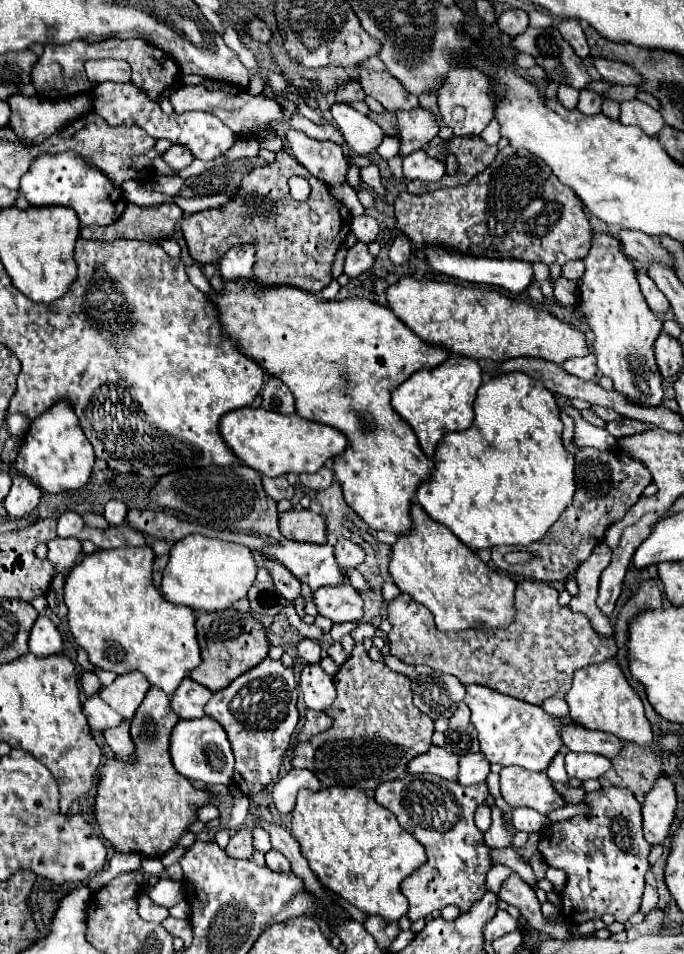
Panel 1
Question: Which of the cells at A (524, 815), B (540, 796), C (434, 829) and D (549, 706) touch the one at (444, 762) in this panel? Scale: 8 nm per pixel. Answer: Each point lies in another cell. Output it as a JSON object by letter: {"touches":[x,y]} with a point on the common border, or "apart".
{"A":"apart","B":"apart","C":{"touches":[432,773]},"D":"apart"}

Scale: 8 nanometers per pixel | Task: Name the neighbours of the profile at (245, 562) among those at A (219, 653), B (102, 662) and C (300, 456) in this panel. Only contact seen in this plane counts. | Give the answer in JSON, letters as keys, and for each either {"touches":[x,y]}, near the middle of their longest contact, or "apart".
{"A":{"touches":[214,611]},"B":{"touches":[175,603]},"C":"apart"}

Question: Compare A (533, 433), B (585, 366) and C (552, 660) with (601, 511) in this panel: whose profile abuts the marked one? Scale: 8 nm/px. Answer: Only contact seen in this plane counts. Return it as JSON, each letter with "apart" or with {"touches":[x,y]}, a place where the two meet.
{"A":{"touches":[574,461]},"B":"apart","C":{"touches":[533,579]}}

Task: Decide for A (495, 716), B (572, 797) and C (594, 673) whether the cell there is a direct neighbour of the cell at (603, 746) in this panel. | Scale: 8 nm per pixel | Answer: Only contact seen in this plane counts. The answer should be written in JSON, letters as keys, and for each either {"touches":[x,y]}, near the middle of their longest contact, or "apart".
{"A":{"touches":[559,734]},"B":"apart","C":{"touches":[597,730]}}

